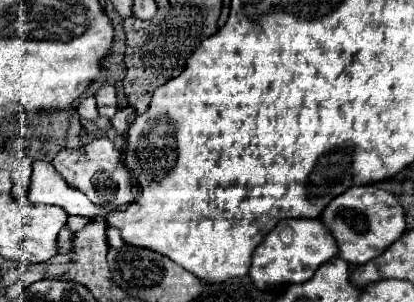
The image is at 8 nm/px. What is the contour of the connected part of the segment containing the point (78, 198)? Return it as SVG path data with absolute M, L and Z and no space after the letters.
M34 161L34 173L28 197L34 203L56 203L68 215L84 215L84 217L104 215L104 211L92 205L84 193L68 187L66 181L62 181L58 171L52 167L52 163L46 161Z

